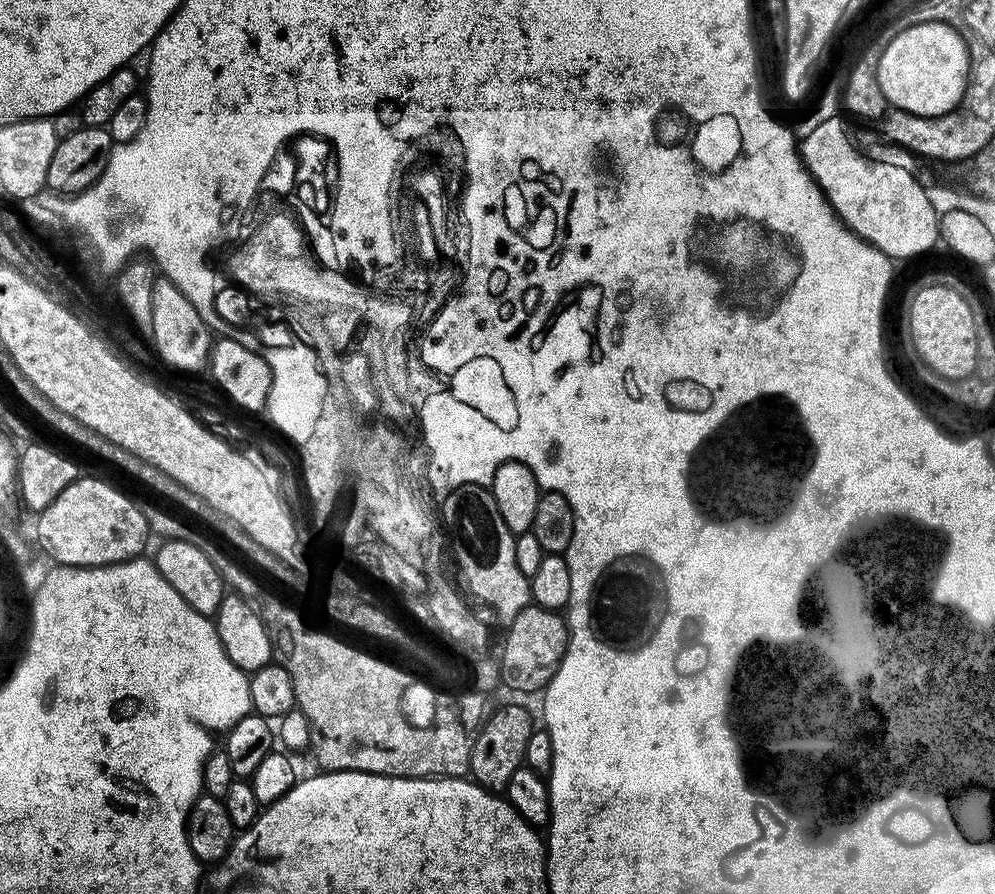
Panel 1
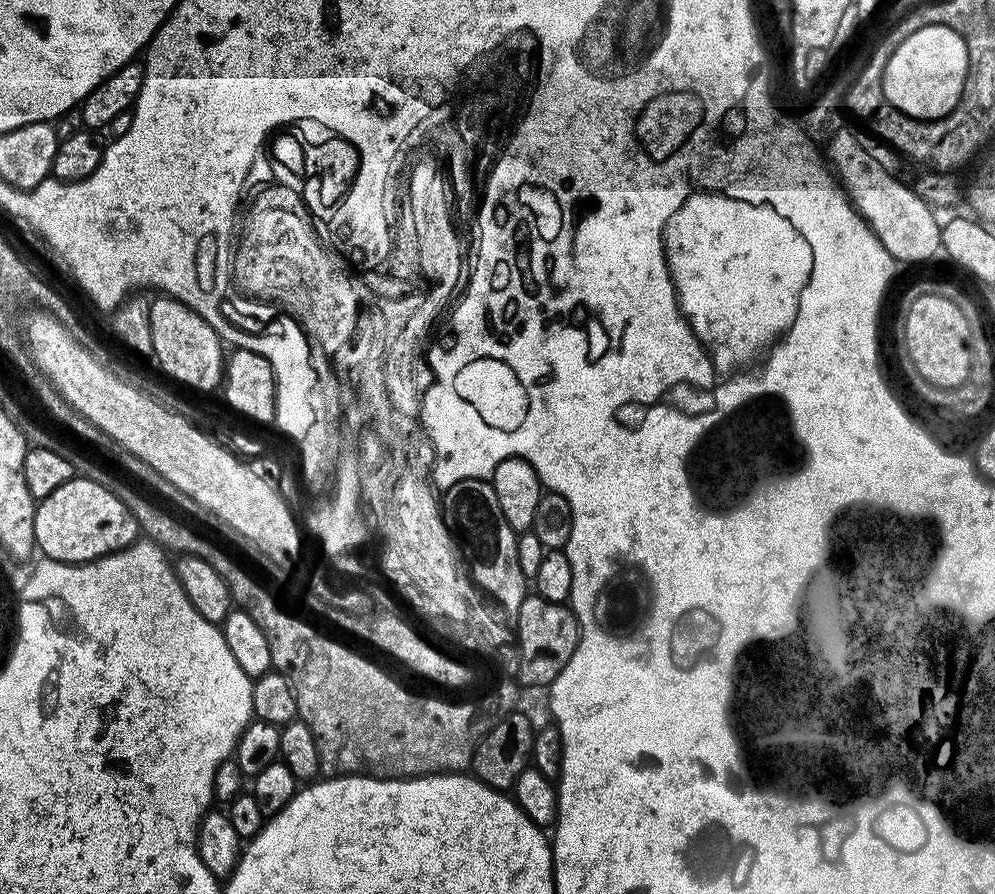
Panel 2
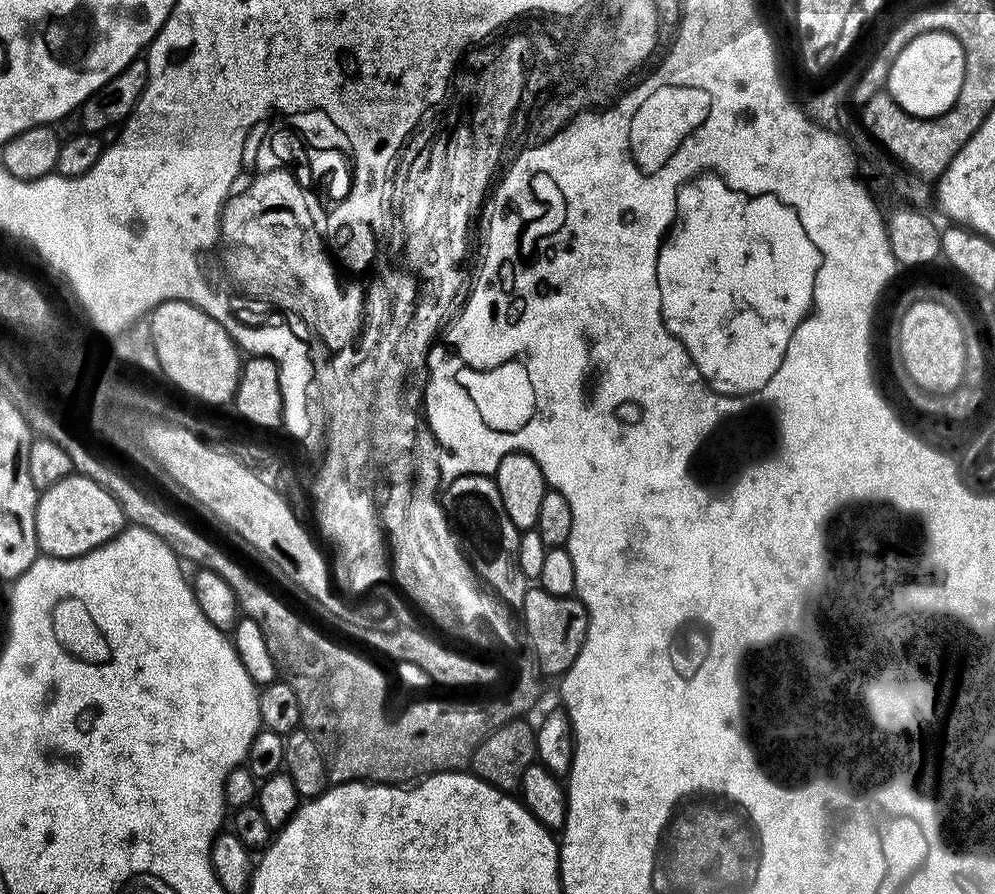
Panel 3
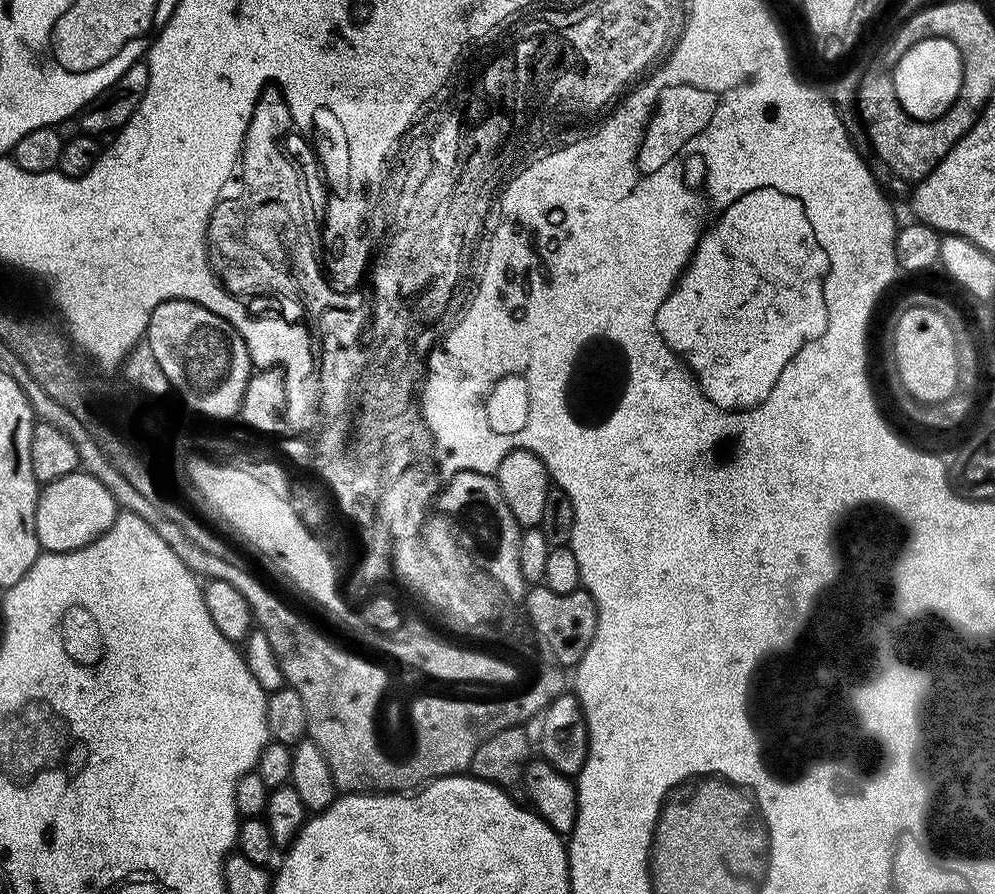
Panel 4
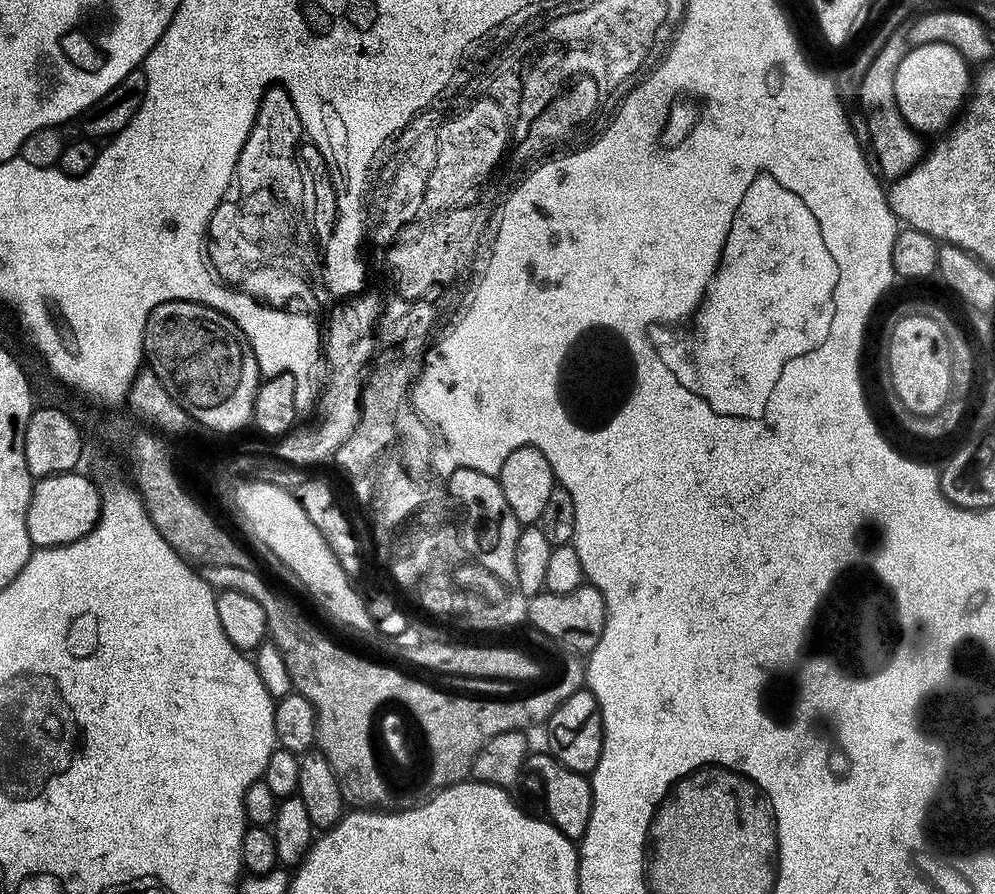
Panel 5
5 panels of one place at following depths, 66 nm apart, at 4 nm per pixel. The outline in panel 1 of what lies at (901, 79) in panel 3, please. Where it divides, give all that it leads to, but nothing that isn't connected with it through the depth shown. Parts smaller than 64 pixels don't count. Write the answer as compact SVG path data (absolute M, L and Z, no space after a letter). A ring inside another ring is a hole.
M943 22L939 24L919 24L913 28L900 28L897 31L897 36L889 42L888 45L883 45L880 61L876 63L876 73L878 74L878 82L882 86L882 94L888 100L892 108L901 108L907 112L913 112L916 116L941 116L944 112L955 108L956 104L964 95L966 95L967 86L970 84L970 61L968 59L968 48L964 45L964 39L961 38L959 32L956 32L949 24Z

